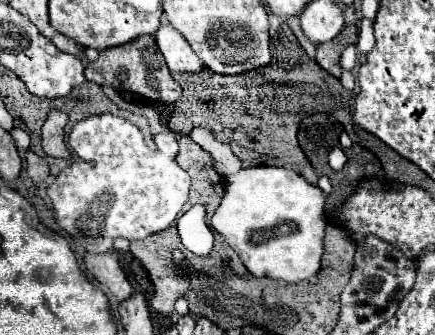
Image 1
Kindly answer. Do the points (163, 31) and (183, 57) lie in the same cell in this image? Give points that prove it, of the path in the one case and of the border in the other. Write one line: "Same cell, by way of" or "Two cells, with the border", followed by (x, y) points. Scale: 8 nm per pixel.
Same cell, by way of (174, 45)

